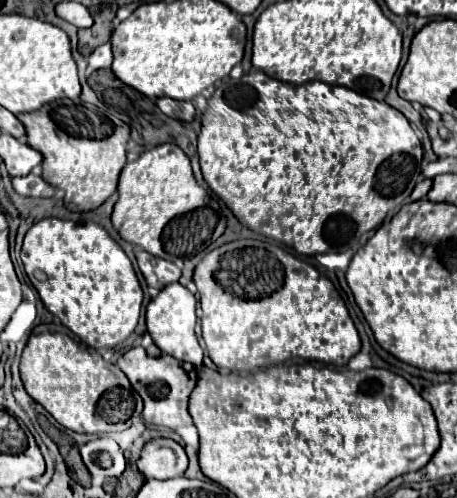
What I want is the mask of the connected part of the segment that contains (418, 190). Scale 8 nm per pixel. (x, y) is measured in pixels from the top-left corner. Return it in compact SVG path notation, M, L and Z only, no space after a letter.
M423 179L423 181L419 181L419 183L415 186L415 189L413 189L410 199L412 201L423 199L423 197L426 197L427 193L429 193L431 185L433 185L433 183L431 183L431 179Z

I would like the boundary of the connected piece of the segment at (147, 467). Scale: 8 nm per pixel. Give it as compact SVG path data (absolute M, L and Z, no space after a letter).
M151 439L137 461L139 471L147 479L171 479L187 471L189 459L185 449L173 439Z

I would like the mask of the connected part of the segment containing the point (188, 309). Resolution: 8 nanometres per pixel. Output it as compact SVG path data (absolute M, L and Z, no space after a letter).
M171 283L159 291L155 299L147 305L147 331L153 337L153 343L179 361L187 361L195 367L203 365L203 349L195 337L195 297L181 283Z

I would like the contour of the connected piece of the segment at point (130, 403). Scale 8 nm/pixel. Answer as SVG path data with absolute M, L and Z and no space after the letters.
M49 323L49 325L37 325L27 341L27 347L21 355L21 381L25 385L25 391L43 405L57 423L63 427L75 431L75 433L113 433L113 431L125 431L131 427L133 417L137 417L137 395L131 391L131 383L125 377L125 373L113 365L107 363L95 349L79 341L67 327L61 323Z

